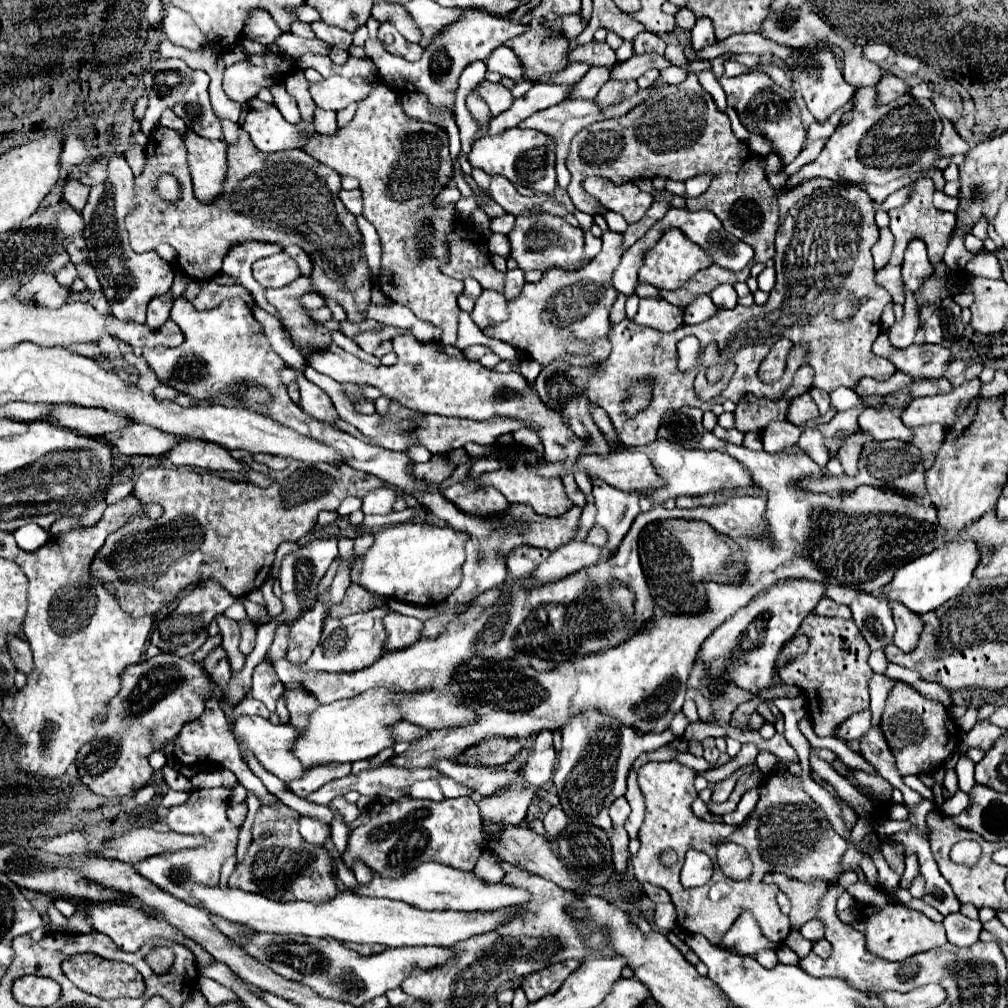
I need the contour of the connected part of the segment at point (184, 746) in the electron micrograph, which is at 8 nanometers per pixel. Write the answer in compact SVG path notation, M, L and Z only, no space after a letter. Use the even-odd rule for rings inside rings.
M210 696L210 700L206 700L206 710L204 710L204 714L200 718L188 722L180 730L180 734L174 740L174 756L182 764L190 764L190 766L196 766L196 764L214 764L218 768L232 770L236 774L236 778L240 780L240 784L248 792L254 792L262 804L274 804L274 802L278 802L278 798L266 790L266 786L262 784L262 780L244 762L244 758L240 754L240 746L238 746L234 734L232 734L232 730L228 728L226 716L224 716L224 712L222 712L220 702L216 700L216 696Z

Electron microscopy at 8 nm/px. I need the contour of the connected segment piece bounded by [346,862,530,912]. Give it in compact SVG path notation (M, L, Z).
M424 862L418 868L410 870L406 876L386 880L384 876L378 876L372 872L372 878L368 884L358 884L356 888L346 888L350 892L356 892L358 896L366 898L390 898L390 900L402 900L406 904L414 904L422 910L498 910L506 908L510 904L526 902L530 900L530 894L520 888L510 888L504 884L484 884L478 880L472 872L460 872L456 868L436 864L436 862Z

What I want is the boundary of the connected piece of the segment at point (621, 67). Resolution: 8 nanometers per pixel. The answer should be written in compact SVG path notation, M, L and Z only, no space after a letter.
M634 54L630 60L620 62L620 64L614 66L612 78L632 80L632 78L640 78L650 68L664 70L668 66L672 66L672 62L666 56L660 56L660 54L650 54L650 56L646 56L646 54Z

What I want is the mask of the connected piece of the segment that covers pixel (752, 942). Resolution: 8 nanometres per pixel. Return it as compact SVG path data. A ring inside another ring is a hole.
M744 912L740 918L738 918L738 924L734 924L724 936L722 936L722 942L720 946L728 948L728 950L736 950L738 954L754 954L762 948L770 948L770 950L776 950L778 946L770 944L762 932L758 930L758 924L756 920Z

